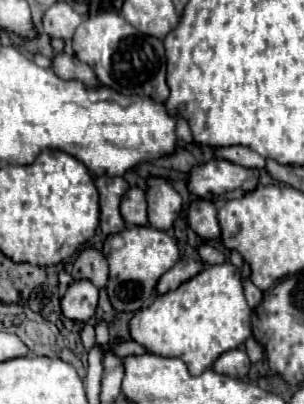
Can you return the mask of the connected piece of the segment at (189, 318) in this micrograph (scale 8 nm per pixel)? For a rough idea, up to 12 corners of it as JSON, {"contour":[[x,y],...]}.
{"contour":[[206,266],[130,320],[192,376],[252,334],[238,270]]}

